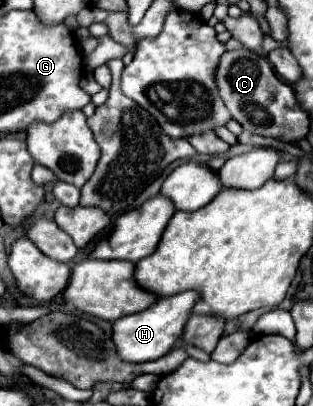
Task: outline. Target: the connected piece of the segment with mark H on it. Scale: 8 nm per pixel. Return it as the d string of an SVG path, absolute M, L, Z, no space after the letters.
M187 290L187 292L181 292L181 294L169 296L169 298L159 298L147 310L115 320L111 340L115 342L115 350L117 350L119 358L123 358L123 362L133 362L135 364L135 362L157 360L163 354L167 354L175 346L177 338L181 336L183 326L189 318L189 312L191 312L197 296L199 296L197 292Z

